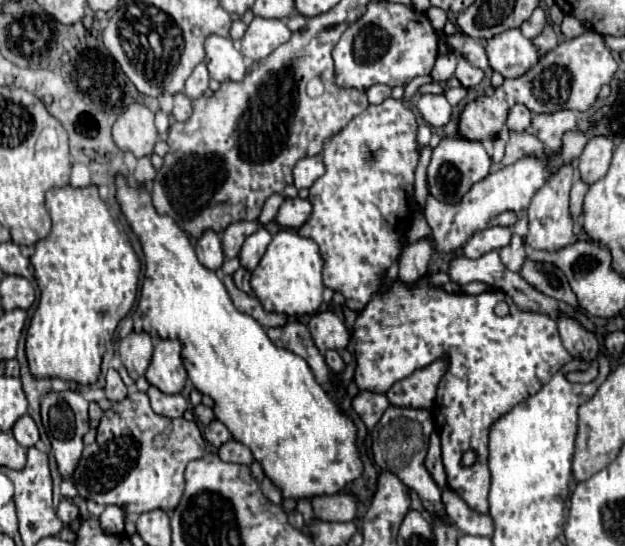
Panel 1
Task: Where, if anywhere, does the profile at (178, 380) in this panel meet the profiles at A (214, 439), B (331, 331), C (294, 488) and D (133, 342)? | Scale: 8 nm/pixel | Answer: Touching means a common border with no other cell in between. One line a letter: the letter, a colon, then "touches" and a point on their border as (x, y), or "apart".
A: apart
B: apart
C: touches (181, 351)
D: touches (150, 358)

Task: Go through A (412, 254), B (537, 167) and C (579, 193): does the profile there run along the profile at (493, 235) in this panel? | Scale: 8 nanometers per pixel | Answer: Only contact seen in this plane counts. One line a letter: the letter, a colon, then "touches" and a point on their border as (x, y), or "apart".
A: apart
B: touches (475, 233)
C: apart

